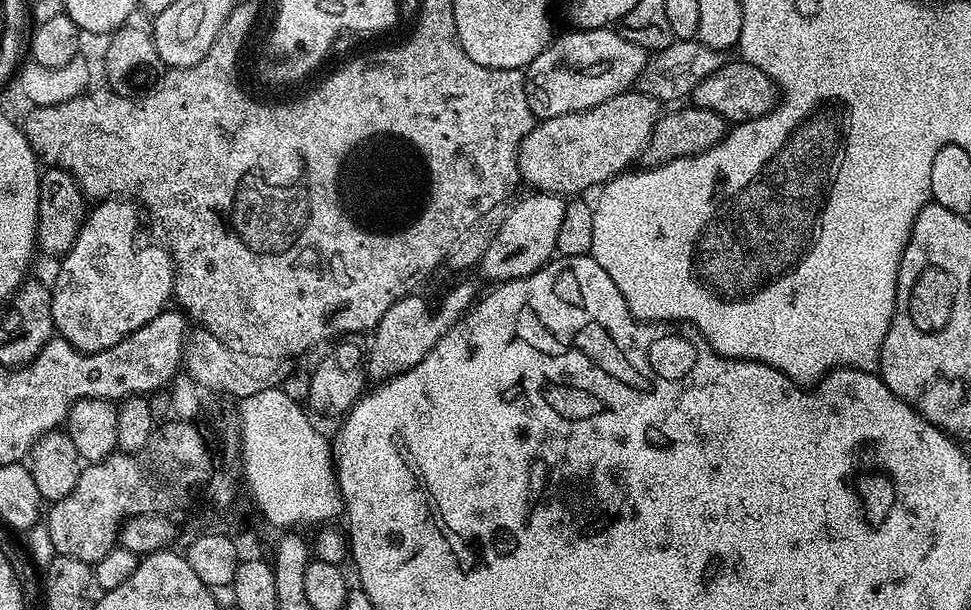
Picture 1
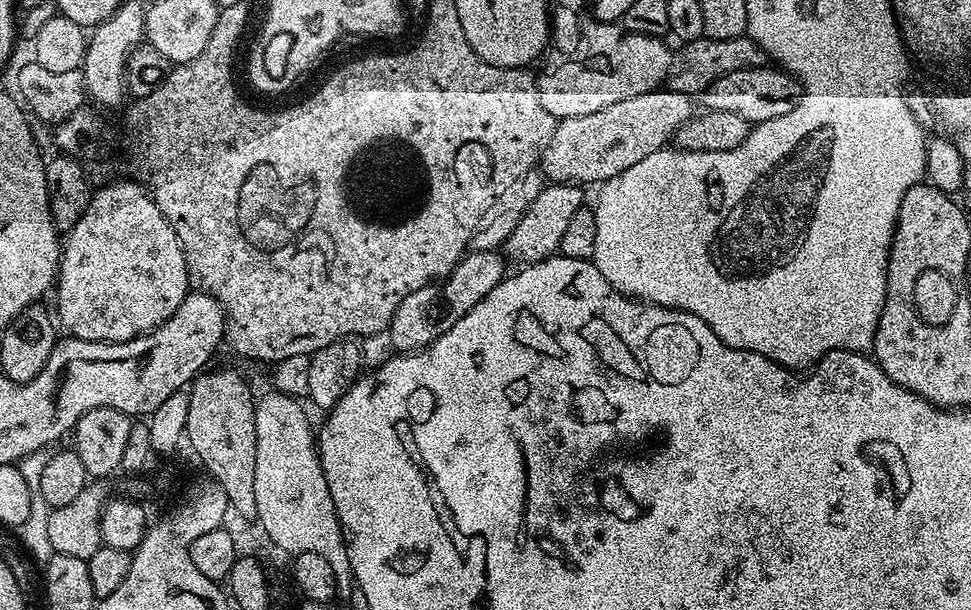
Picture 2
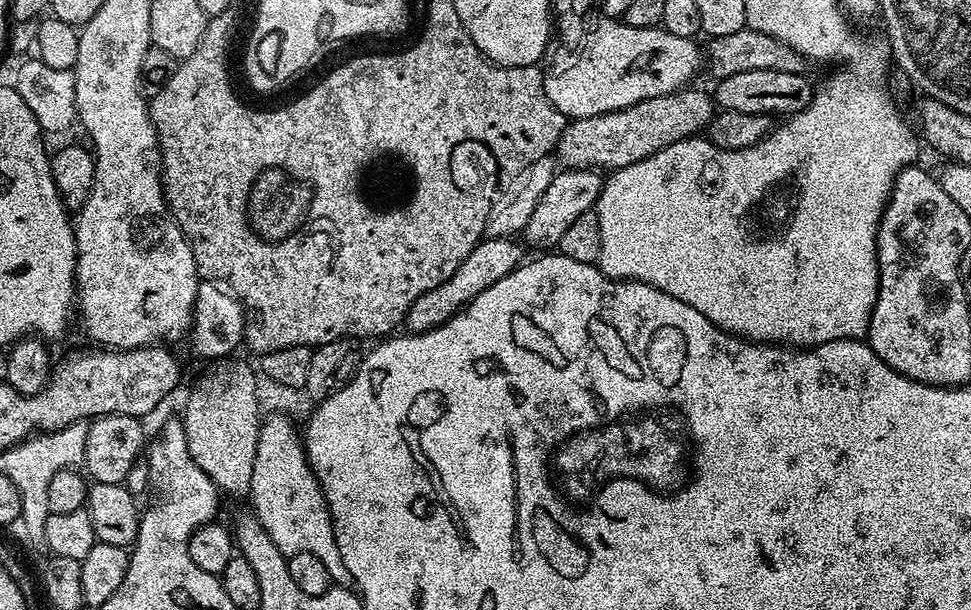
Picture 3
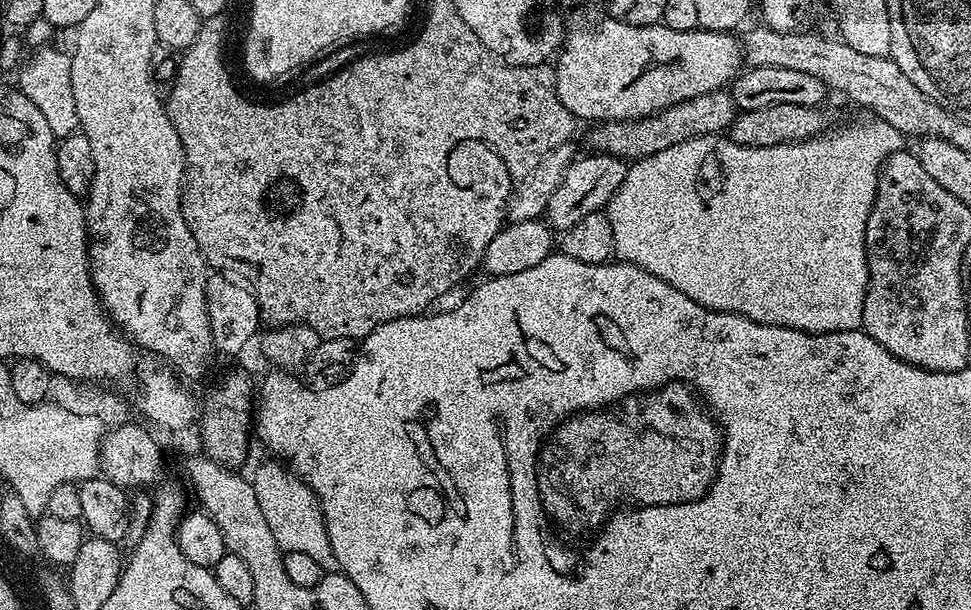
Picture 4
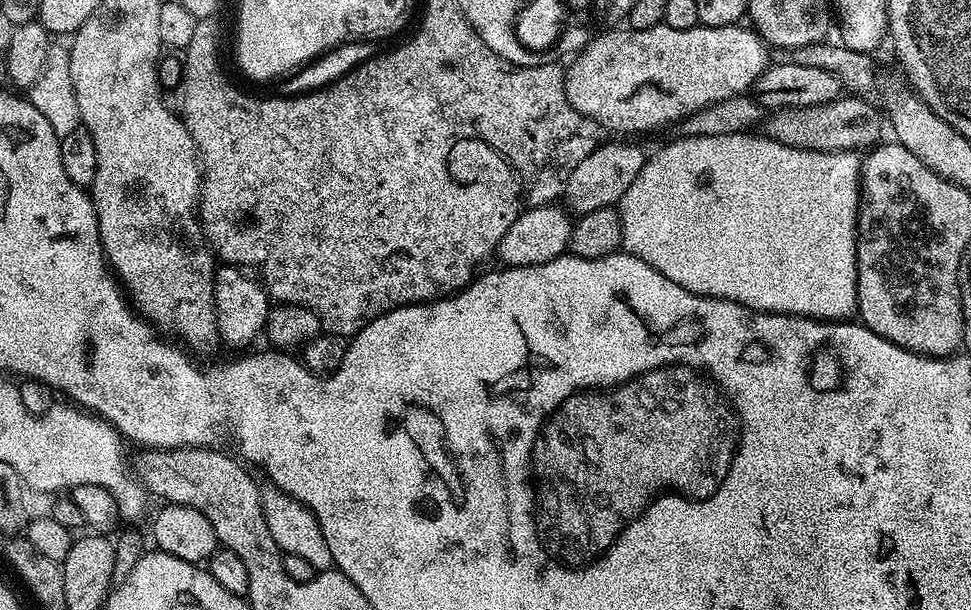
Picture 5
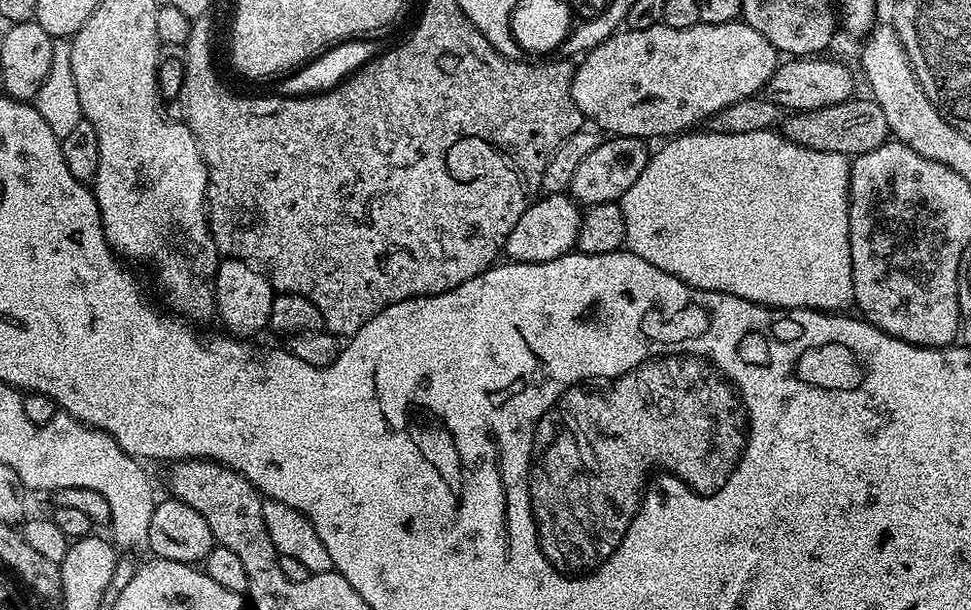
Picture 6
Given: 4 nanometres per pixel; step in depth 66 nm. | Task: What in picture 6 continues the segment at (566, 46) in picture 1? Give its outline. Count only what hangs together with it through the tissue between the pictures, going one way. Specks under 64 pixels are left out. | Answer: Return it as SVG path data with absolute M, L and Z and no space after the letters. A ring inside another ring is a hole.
M743 22L699 23L686 30L674 30L661 23L646 30L617 30L587 49L583 56L584 61L577 63L572 73L572 97L585 121L593 120L597 129L612 136L641 138L671 138L703 125L709 116L726 106L763 93L778 67L778 53L773 44Z

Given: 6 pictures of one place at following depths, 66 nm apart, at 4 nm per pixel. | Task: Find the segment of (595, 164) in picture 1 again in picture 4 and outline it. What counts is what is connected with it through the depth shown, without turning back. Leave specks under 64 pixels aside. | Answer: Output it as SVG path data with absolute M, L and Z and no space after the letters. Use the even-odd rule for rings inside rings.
M731 91L707 92L637 120L610 120L597 123L593 127L596 129L588 136L588 144L592 147L589 149L596 154L616 156L625 162L635 162L650 154L658 154L658 150L678 146L678 142L686 142L690 138L719 137L732 127L732 121L737 115L738 109Z

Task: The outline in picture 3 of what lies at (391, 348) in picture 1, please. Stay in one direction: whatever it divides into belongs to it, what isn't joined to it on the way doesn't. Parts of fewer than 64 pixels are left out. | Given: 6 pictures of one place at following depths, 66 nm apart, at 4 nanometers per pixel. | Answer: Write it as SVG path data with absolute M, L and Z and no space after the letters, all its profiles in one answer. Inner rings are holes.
M487 237L481 240L478 246L474 246L474 250L466 258L466 262L462 262L462 266L458 266L458 270L454 270L454 274L449 280L442 282L434 290L422 294L418 298L418 302L414 302L414 306L410 306L410 310L404 315L407 331L412 334L429 332L431 328L445 324L478 294L482 294L482 290L494 286L494 282L506 278L506 274L510 274L525 263L526 255L524 256L523 247L525 248L525 245L516 238Z

